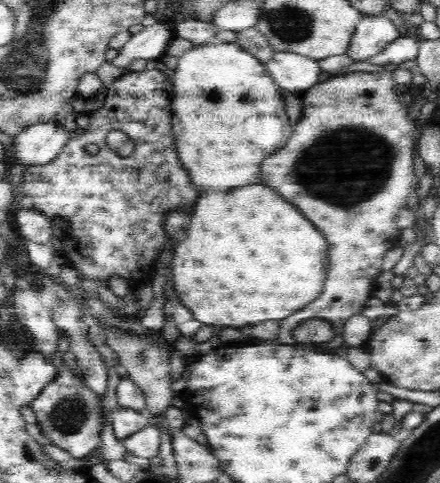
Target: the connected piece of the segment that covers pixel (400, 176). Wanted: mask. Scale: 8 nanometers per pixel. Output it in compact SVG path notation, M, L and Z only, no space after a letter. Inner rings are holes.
M385 66L378 72L333 75L302 92L302 119L294 125L291 139L281 149L265 157L261 164L259 181L303 211L303 215L325 236L329 248L327 277L321 295L279 323L279 333L274 339L279 344L294 345L293 331L303 321L321 319L332 325L335 337L331 341L314 344L313 349L336 353L344 343L345 322L353 315L361 314L366 301L374 295L375 279L383 272L383 256L399 245L400 229L395 216L406 207L407 197L416 181L413 153L421 129L419 123L409 119L407 108L395 92L397 82L391 72L392 67Z

